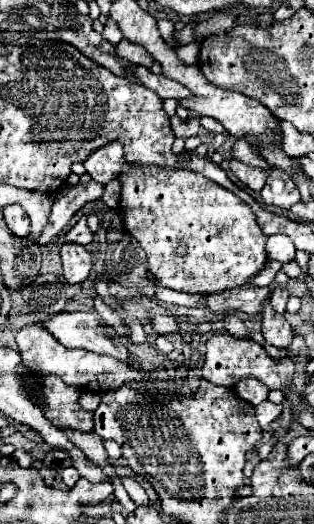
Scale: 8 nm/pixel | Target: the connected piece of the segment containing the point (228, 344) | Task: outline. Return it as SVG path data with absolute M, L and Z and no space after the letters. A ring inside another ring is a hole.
M215 334L206 343L204 371L202 377L217 386L234 387L241 378L253 376L259 378L269 390L281 390L283 394L289 392L293 382L295 364L291 358L271 358L261 344L249 338L233 338L229 334Z

